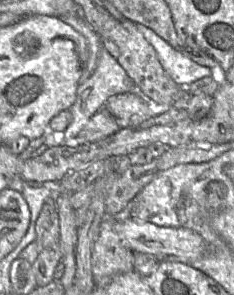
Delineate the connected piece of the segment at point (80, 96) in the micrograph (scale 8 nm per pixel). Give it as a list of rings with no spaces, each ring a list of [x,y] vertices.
[[[103,46],[100,50],[97,66],[93,74],[77,88],[76,100],[68,109],[72,113],[72,121],[63,133],[62,144],[81,145],[75,143],[79,132],[88,123],[91,117],[99,112],[109,97],[135,90],[135,83],[128,76],[124,68]]]

